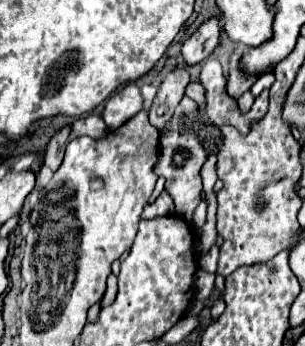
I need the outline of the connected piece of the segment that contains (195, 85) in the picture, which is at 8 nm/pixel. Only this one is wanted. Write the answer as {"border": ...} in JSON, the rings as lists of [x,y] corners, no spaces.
{"border":[[[190,82],[186,86],[186,96],[190,96],[202,110],[204,110],[204,100],[202,100],[202,90],[204,86],[200,86],[200,82]]]}

